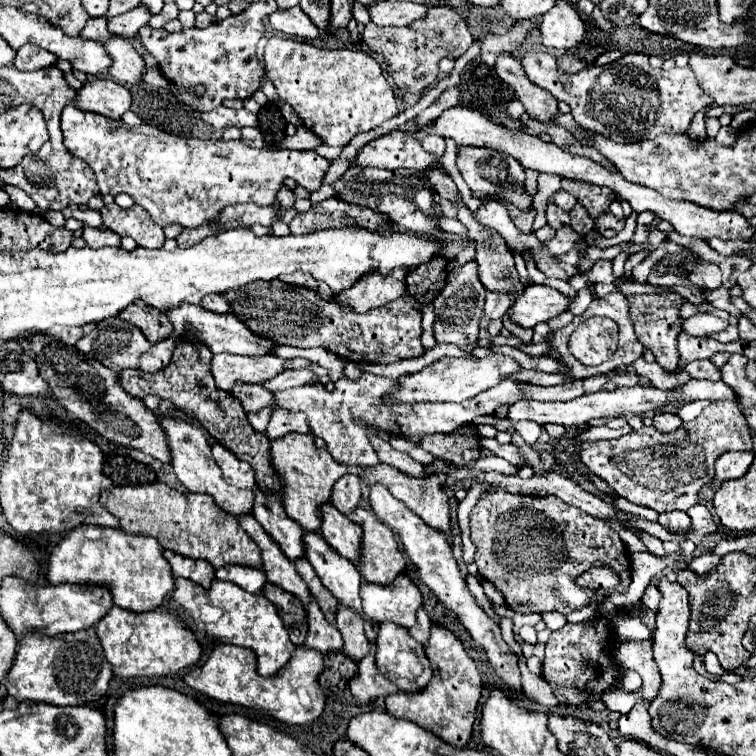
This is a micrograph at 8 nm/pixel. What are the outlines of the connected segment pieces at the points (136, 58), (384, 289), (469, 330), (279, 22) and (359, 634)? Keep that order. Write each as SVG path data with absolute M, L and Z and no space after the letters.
M110 36L110 40L104 42L104 48L112 56L108 76L120 84L138 84L146 64L134 46L122 36Z
M396 268L396 272L388 276L380 276L380 272L372 272L372 276L364 276L352 288L338 294L338 300L350 306L356 312L368 312L372 308L380 308L406 292L404 278L408 272L404 268Z
M470 260L462 264L460 268L452 268L448 272L446 286L438 294L438 300L434 302L434 312L436 312L436 322L434 322L434 336L438 342L448 342L456 346L468 346L478 340L478 326L484 310L484 300L486 300L486 288L480 284L476 276L476 262Z
M298 6L288 8L288 12L276 10L274 14L270 14L270 24L278 32L300 36L300 38L316 38L320 34L320 30L310 22L310 18Z
M340 604L338 616L336 616L336 626L344 638L344 652L356 660L364 658L370 650L370 642L364 634L364 618L356 616L356 612L352 612L352 608L344 608Z

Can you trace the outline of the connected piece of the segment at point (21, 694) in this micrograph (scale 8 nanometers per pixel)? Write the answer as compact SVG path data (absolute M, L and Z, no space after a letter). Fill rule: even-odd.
M96 628L60 636L34 634L20 640L16 660L6 676L8 694L16 700L46 702L52 706L78 706L98 700L110 684L112 666L100 648Z

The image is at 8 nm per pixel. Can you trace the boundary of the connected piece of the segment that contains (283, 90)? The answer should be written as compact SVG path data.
M272 36L264 48L264 66L266 76L276 86L278 96L288 102L294 112L302 118L304 126L322 138L328 146L348 144L356 134L368 132L380 126L384 120L398 114L398 106L394 100L394 92L384 78L380 64L366 52L338 48L338 50L320 50L304 40L292 40L282 36Z

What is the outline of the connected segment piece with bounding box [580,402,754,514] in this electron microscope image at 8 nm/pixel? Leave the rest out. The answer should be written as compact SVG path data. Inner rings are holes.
M730 402L706 406L696 420L684 422L682 428L670 434L658 432L654 426L644 426L642 430L632 430L630 434L616 440L580 442L580 456L582 462L588 466L588 470L600 476L618 496L624 496L634 504L654 508L660 514L670 510L688 510L690 506L694 506L698 500L698 490L714 478L716 458L730 450L754 450L752 430L748 428L748 422L744 420L736 404Z

